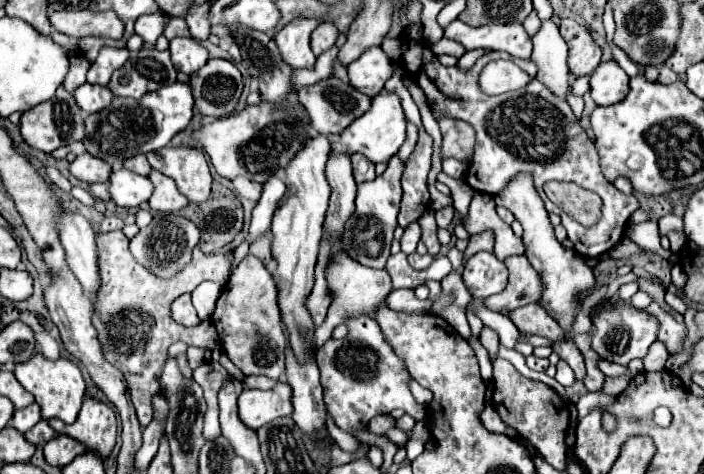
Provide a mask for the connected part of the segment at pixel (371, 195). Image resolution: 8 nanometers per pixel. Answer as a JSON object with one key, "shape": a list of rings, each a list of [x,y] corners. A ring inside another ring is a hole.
{"shape":[[[393,156],[387,162],[387,170],[381,176],[377,176],[371,182],[357,184],[355,212],[345,222],[343,248],[353,260],[357,260],[363,266],[385,268],[391,242],[393,242],[393,232],[397,228],[397,212],[399,212],[399,202],[401,202],[401,184],[399,184],[401,172],[403,172],[403,162]]]}

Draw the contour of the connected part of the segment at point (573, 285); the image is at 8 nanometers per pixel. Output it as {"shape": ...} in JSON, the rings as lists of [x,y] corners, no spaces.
{"shape":[[[519,174],[517,178],[513,178],[513,182],[509,182],[509,186],[505,190],[501,190],[501,194],[495,196],[495,202],[497,202],[497,206],[505,206],[507,210],[511,210],[511,214],[521,222],[521,226],[525,230],[523,232],[525,256],[535,266],[535,270],[541,274],[541,280],[545,284],[541,306],[557,312],[559,326],[565,332],[569,332],[571,324],[575,320],[575,312],[577,312],[575,298],[589,294],[595,288],[593,270],[585,264],[585,258],[581,258],[577,252],[567,252],[557,242],[555,234],[553,234],[553,226],[547,218],[547,210],[541,202],[539,194],[535,192],[535,186],[533,186],[533,180],[529,174]]]}

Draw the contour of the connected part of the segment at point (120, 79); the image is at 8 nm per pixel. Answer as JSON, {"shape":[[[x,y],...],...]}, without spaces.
{"shape":[[[147,50],[131,52],[129,60],[113,74],[109,90],[115,96],[141,98],[151,90],[159,90],[161,84],[177,82],[177,70],[171,64],[169,50]]]}

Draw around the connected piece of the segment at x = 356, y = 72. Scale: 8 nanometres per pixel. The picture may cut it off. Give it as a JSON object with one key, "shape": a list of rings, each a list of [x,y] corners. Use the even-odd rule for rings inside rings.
{"shape":[[[381,46],[369,48],[365,54],[361,54],[361,58],[351,62],[347,66],[347,70],[349,70],[351,86],[355,86],[359,92],[367,94],[369,98],[373,98],[373,94],[379,94],[383,90],[385,82],[393,74],[391,60],[383,52]]]}

